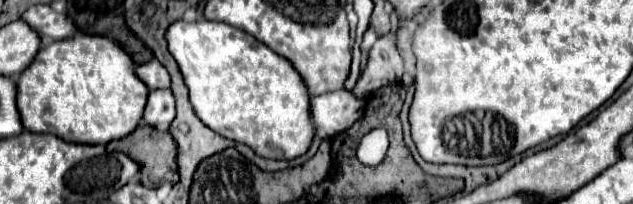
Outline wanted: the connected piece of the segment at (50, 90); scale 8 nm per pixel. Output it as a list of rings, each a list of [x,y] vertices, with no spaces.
[[[77,33],[73,37],[43,45],[33,63],[21,73],[17,83],[17,107],[25,131],[51,133],[73,143],[109,143],[123,139],[143,121],[149,87],[137,77],[131,55],[111,37]]]

